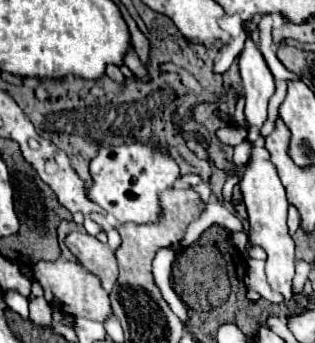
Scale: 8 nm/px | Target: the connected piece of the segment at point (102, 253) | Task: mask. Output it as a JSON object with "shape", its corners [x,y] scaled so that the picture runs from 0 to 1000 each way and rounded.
{"shape":[[[276,676],[219,682],[206,711],[244,746],[244,758],[270,781],[283,781],[283,793],[321,805],[333,845],[352,845],[365,834],[378,781],[371,781],[365,735],[340,711],[321,711],[302,688],[283,688]]]}

